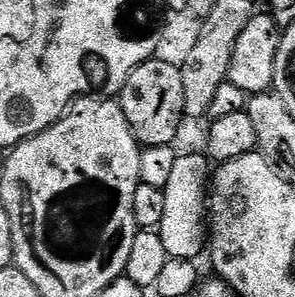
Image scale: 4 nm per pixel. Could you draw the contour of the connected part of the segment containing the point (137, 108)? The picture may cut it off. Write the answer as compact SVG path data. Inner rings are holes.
M151 58L131 73L120 93L120 107L139 145L165 148L176 138L177 128L185 114L184 82L177 67L161 58Z

